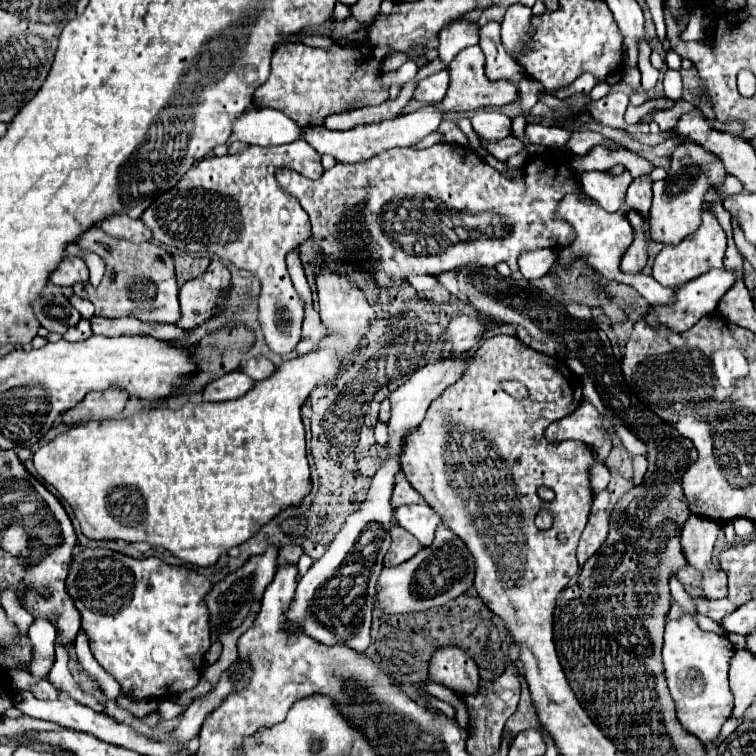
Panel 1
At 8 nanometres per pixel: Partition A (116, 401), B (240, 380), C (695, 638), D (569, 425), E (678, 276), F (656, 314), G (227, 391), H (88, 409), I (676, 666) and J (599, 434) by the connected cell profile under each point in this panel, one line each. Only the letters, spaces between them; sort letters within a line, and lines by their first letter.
A H
B G
C I
D J
E
F

